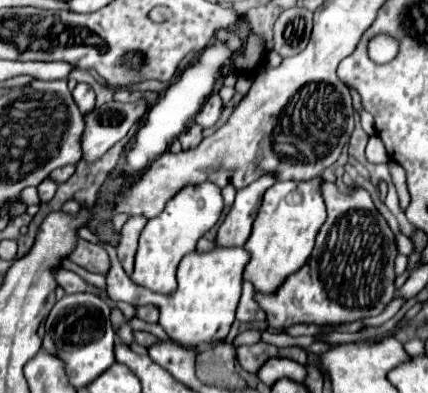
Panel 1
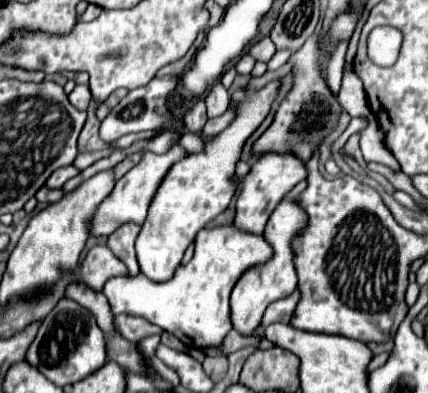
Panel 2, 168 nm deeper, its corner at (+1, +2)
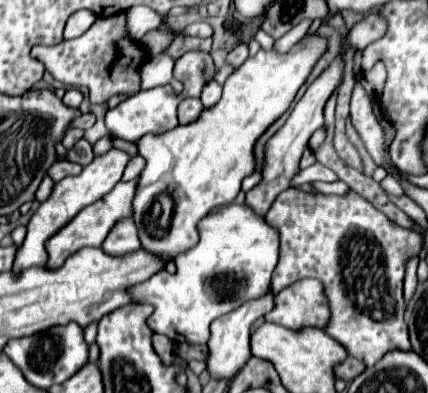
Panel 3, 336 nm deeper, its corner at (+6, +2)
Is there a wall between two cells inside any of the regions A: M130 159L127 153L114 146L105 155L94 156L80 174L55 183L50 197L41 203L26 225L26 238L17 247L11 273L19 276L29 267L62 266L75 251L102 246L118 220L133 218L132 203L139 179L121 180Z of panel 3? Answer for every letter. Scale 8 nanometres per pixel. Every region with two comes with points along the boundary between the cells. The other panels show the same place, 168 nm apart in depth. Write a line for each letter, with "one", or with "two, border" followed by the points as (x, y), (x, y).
A: two, border (121, 180), (104, 196), (92, 204), (84, 206), (45, 243), (48, 256), (46, 264)

